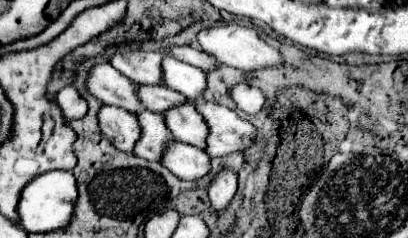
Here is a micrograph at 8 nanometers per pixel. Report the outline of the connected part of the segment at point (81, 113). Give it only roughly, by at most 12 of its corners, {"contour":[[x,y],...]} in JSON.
{"contour":[[74,86],[54,100],[68,120],[84,118],[88,102]]}

